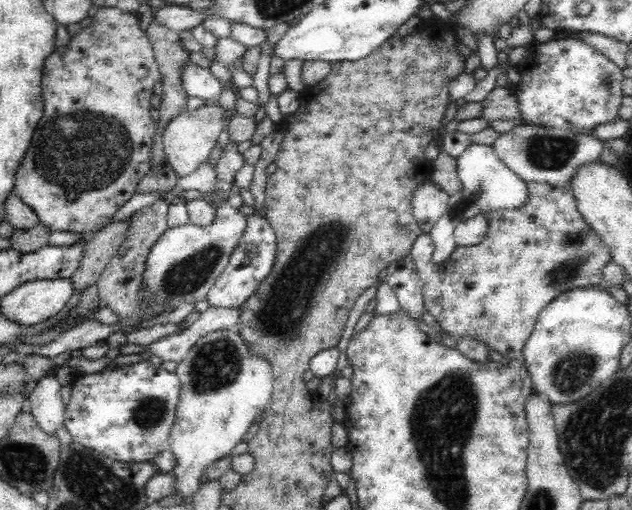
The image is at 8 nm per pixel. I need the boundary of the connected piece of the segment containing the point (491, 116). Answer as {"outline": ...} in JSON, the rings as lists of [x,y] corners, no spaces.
{"outline":[[[507,85],[495,87],[484,99],[484,113],[480,115],[490,122],[496,119],[506,119],[506,121],[518,121],[521,119],[522,112],[518,106],[518,99],[514,96],[512,88]]]}

